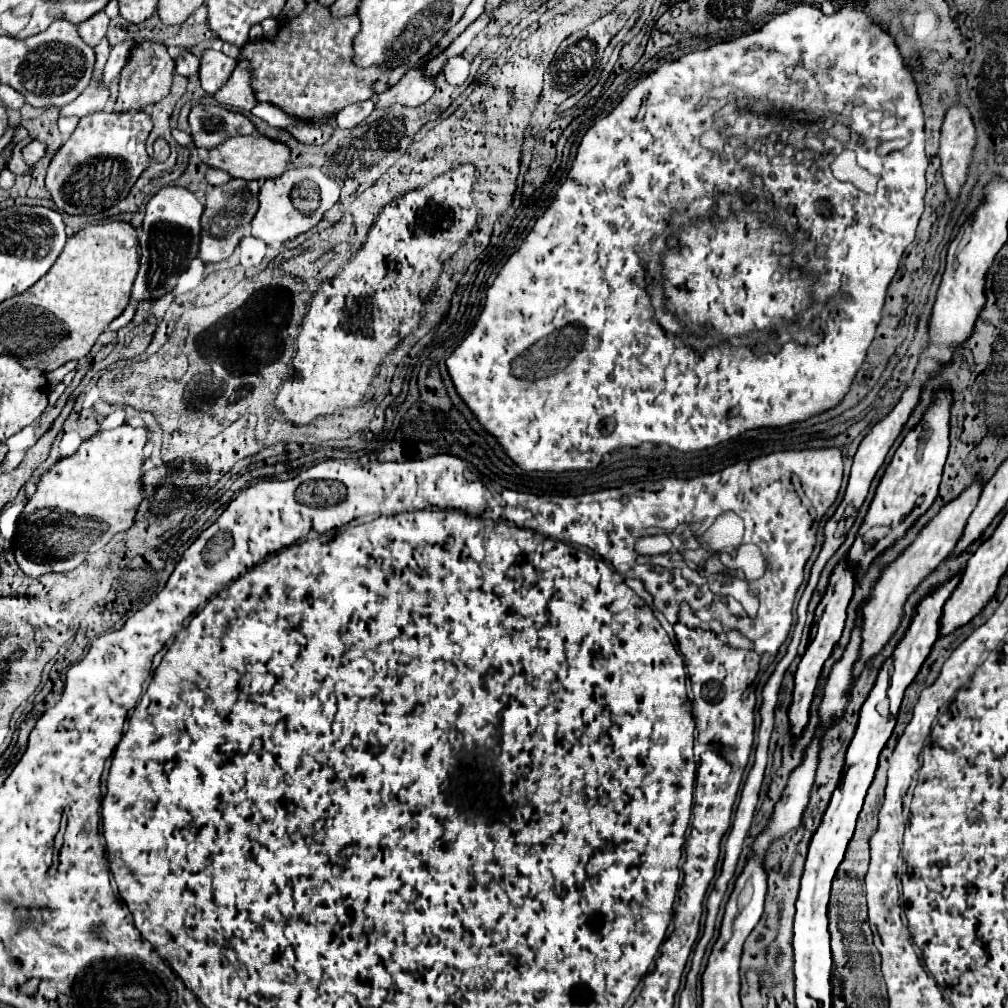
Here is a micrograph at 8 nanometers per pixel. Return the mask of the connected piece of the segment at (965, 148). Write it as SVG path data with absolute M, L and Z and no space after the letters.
M952 106L946 112L940 136L942 176L952 200L960 194L960 188L966 180L974 142L976 142L976 132L968 110L966 108L962 110L962 106Z

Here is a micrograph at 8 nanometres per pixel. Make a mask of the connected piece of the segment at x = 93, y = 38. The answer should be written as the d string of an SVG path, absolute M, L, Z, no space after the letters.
M98 12L96 16L92 16L92 20L84 20L84 24L80 24L80 36L86 44L90 46L96 46L104 34L106 34L106 28L108 28L108 22L110 18L106 16L106 12Z

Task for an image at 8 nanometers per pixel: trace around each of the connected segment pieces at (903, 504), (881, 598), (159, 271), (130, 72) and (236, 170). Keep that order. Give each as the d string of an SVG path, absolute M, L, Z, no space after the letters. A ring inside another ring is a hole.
M940 388L934 392L934 400L928 406L928 410L924 412L922 420L906 434L906 438L902 440L902 444L898 446L890 466L886 468L886 474L882 476L874 500L868 508L868 514L858 530L856 542L850 548L850 562L854 562L856 568L856 576L860 578L866 570L866 566L870 564L870 560L880 554L884 548L888 548L890 544L894 544L894 540L898 540L900 536L904 536L904 532L918 520L918 516L922 516L930 504L934 502L936 494L938 494L938 486L940 486L940 478L942 478L942 470L946 464L946 456L948 456L948 448L950 448L950 408L952 408L952 400L954 394L950 388ZM874 526L882 526L888 532L876 540L872 546L868 546L864 542L864 534L874 528Z
M976 476L976 480L972 484L968 484L968 488L956 498L950 500L948 504L944 504L944 508L940 508L940 512L918 532L916 540L894 560L886 566L880 584L876 584L876 590L872 592L872 598L868 600L868 604L864 606L864 628L862 628L862 654L860 660L854 666L854 678L860 676L864 664L868 658L872 658L876 652L882 650L882 646L890 640L890 636L894 634L894 630L898 628L898 622L902 618L902 606L908 598L908 594L926 578L926 574L936 568L940 564L940 560L944 556L948 556L962 532L964 532L964 524L968 522L968 516L974 512L980 492L984 488L984 482L980 476Z
M166 186L158 190L146 204L144 224L138 232L140 240L140 270L132 288L132 300L126 310L110 324L110 328L124 328L132 322L134 310L140 302L160 298L176 288L178 276L186 270L190 260L198 258L200 250L200 216L204 206L194 192L182 186Z
M138 42L128 58L128 64L120 72L120 94L116 100L116 112L138 112L148 104L160 102L170 94L174 76L174 58L168 54L164 44L158 42Z
M250 134L250 136L236 136L226 140L224 144L212 148L208 152L208 166L224 170L228 174L232 174L234 178L242 178L242 180L268 180L272 176L280 176L286 172L288 164L290 164L290 148L284 142L266 138L264 134Z

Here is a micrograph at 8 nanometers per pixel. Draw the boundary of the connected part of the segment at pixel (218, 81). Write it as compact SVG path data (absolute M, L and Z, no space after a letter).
M204 52L200 60L202 88L208 94L216 94L216 90L230 78L234 68L236 60L228 58L224 52Z

